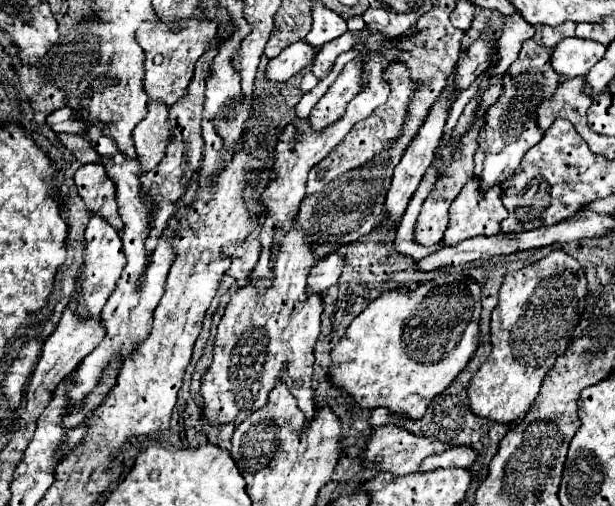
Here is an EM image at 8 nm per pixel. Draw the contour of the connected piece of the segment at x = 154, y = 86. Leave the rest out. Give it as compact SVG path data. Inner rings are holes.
M198 17L182 21L180 25L182 25L182 31L172 33L168 29L168 25L162 21L146 21L136 33L140 47L146 53L144 91L148 95L148 101L162 101L168 107L178 103L188 93L188 85L194 75L194 65L204 55L204 51L208 51L210 43L212 43L212 35L216 31L216 25L210 25L208 21L202 21Z

